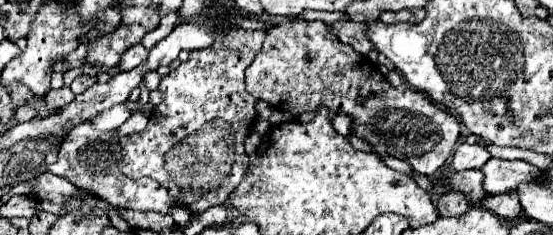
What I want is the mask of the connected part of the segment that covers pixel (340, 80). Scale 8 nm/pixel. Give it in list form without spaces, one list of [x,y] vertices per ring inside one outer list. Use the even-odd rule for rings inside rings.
[[[287,21],[271,27],[255,61],[245,69],[245,85],[255,99],[261,99],[275,109],[289,111],[293,117],[307,111],[317,111],[319,105],[325,105],[331,111],[343,111],[355,119],[357,137],[373,145],[387,147],[389,155],[407,161],[417,173],[429,177],[443,167],[461,137],[461,123],[457,121],[457,117],[439,109],[423,91],[417,91],[407,83],[403,83],[401,87],[393,87],[391,83],[387,83],[387,79],[367,57],[353,51],[351,45],[339,43],[331,29],[321,21]]]

